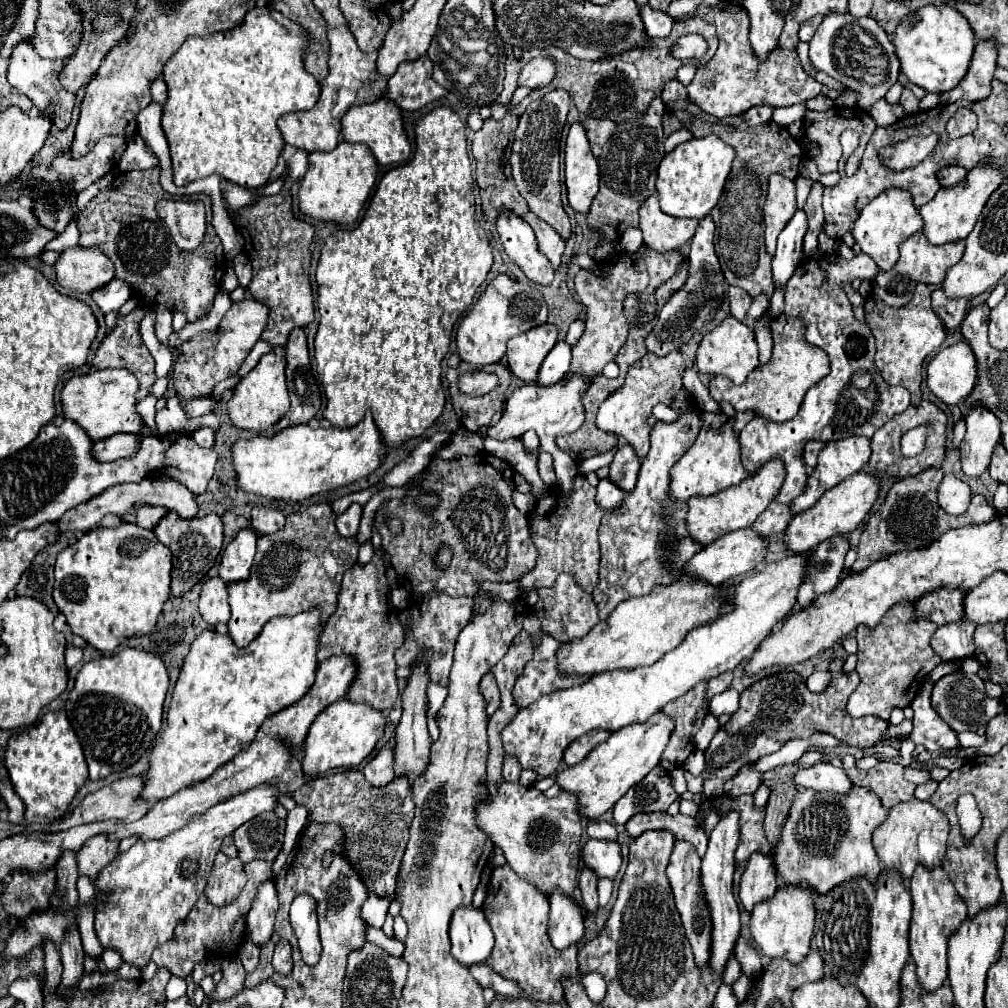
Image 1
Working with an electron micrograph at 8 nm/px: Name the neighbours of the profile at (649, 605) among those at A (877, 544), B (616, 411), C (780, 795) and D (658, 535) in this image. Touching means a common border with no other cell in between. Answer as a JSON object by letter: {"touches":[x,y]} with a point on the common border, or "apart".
{"A":"apart","B":"apart","C":"apart","D":{"touches":[639,596]}}

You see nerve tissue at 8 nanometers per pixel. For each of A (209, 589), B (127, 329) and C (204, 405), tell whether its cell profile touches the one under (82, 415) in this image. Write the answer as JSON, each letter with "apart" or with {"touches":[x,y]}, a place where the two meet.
{"A":"apart","B":{"touches":[127,371]},"C":"apart"}

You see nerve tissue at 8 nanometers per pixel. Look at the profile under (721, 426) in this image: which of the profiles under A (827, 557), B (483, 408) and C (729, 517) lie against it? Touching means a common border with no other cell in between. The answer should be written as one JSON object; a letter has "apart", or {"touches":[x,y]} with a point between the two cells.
{"A":"apart","B":"apart","C":{"touches":[721,490]}}

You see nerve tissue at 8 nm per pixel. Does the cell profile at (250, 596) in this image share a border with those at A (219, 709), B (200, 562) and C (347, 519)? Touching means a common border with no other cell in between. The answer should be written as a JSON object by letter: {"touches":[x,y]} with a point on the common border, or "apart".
{"A":{"touches":[273,618]},"B":"apart","C":{"touches":[338,532]}}

